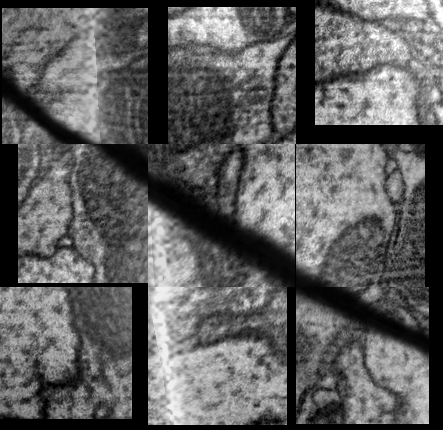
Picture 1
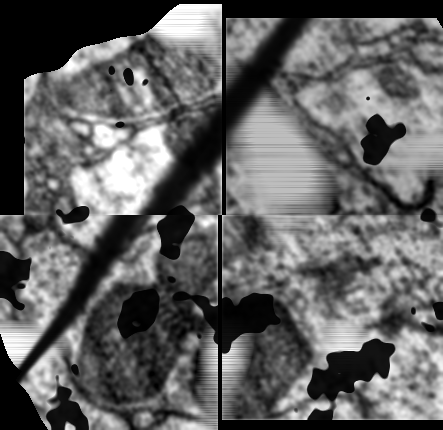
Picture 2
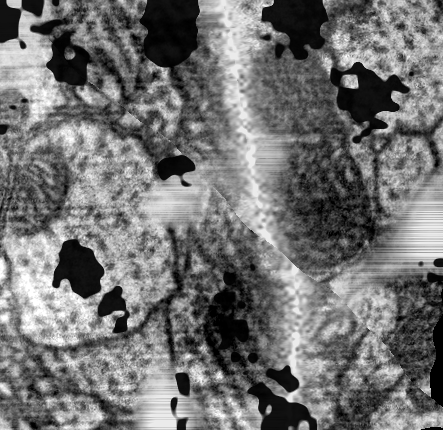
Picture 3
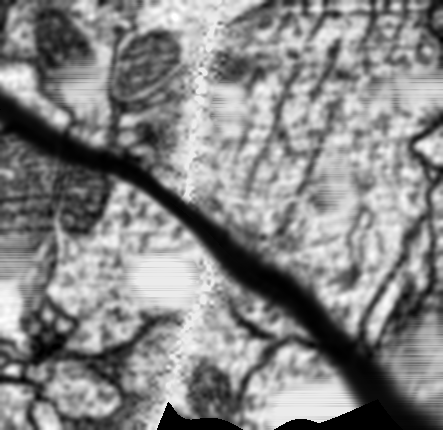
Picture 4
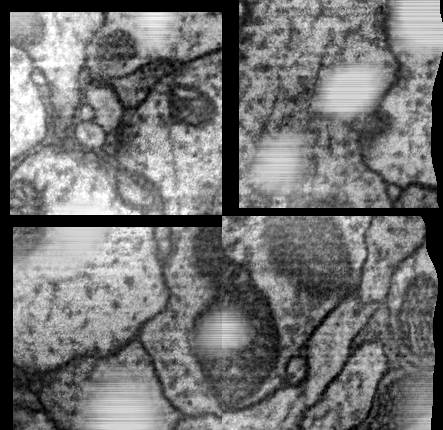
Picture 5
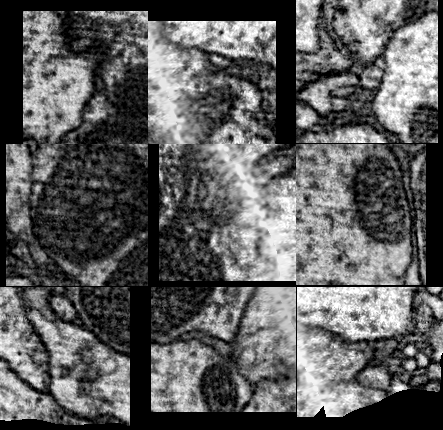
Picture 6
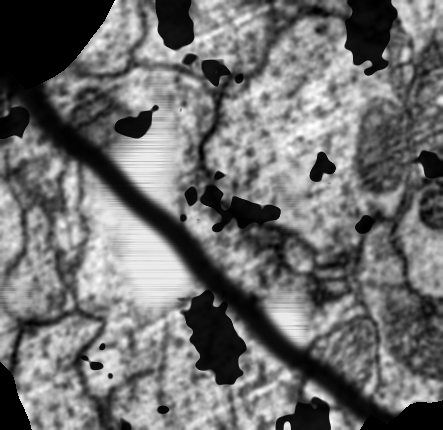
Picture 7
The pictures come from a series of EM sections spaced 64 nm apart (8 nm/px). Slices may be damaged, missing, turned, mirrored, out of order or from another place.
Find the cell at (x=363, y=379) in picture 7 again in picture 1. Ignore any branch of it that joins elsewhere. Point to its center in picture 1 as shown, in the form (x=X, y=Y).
(x=227, y=390)

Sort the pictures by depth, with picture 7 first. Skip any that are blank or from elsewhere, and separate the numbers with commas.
7, 4, 5, 2, 6, 3, 1

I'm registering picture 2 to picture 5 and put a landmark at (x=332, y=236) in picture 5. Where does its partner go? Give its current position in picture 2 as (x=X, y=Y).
(x=278, y=372)

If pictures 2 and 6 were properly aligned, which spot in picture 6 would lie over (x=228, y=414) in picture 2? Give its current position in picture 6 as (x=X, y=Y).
(x=47, y=246)

